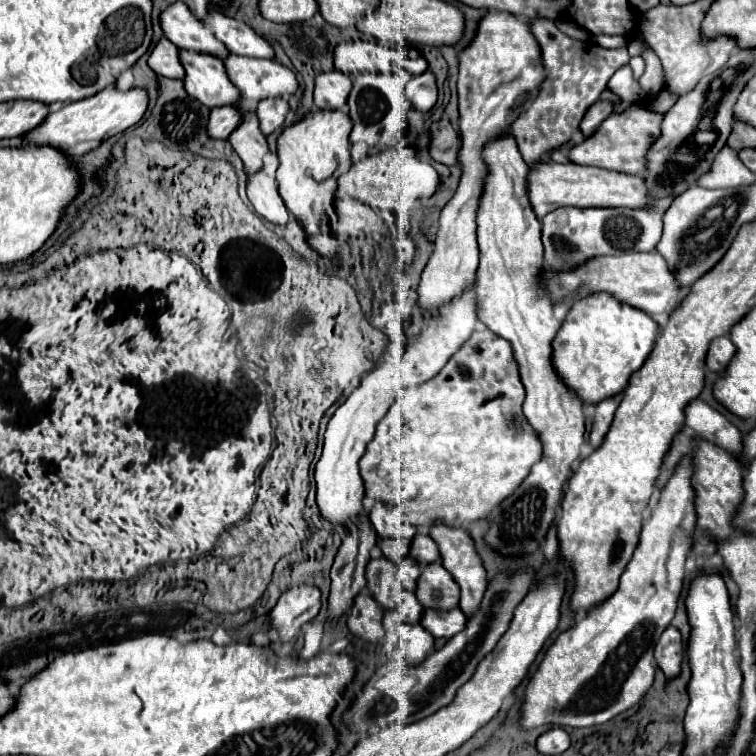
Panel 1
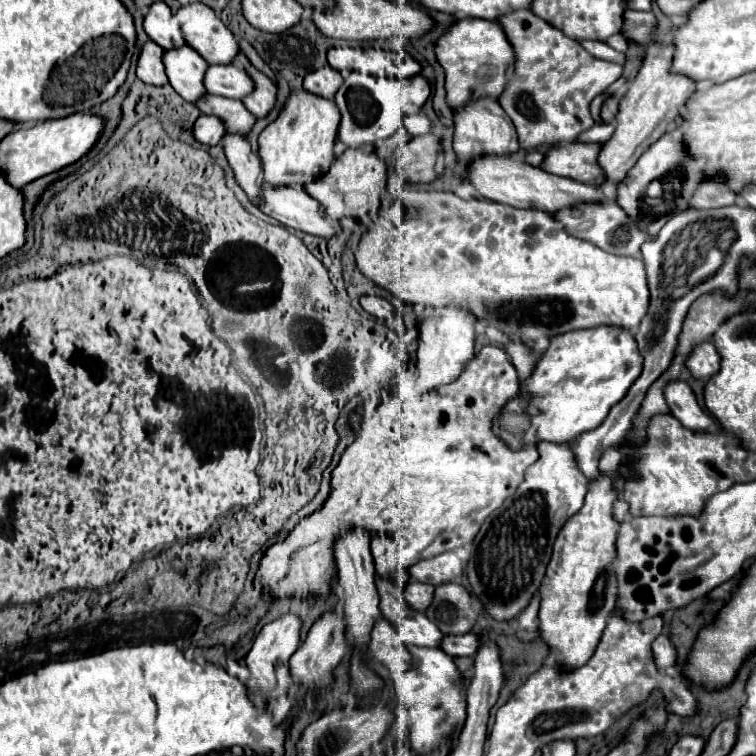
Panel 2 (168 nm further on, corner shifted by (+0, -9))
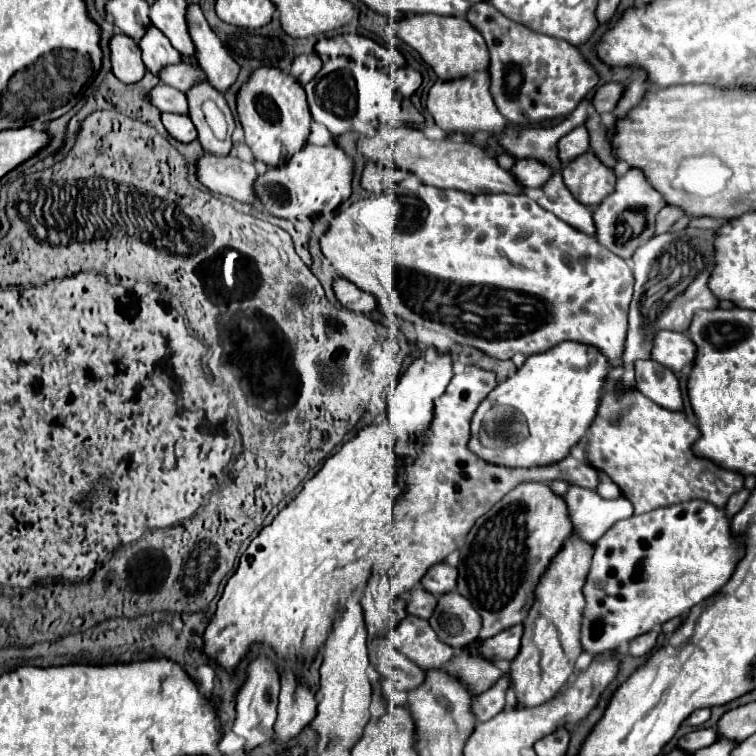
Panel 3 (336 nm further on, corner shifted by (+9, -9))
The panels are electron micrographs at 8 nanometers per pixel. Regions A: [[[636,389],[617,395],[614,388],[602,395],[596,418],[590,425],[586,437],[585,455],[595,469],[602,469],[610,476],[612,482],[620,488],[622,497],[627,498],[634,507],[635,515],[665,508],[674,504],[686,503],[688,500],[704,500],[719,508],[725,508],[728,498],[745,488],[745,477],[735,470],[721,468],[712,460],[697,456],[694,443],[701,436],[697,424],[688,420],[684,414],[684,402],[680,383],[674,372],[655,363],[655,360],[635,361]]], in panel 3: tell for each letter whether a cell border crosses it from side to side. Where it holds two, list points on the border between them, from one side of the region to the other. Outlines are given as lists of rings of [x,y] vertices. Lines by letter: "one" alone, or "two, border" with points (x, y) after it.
A: two, border (636, 390), (671, 411), (681, 411), (683, 413)

